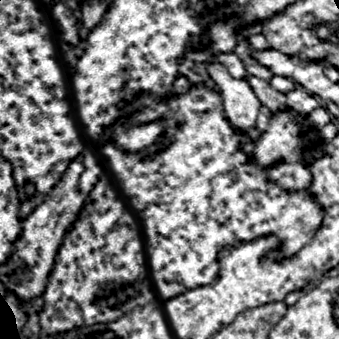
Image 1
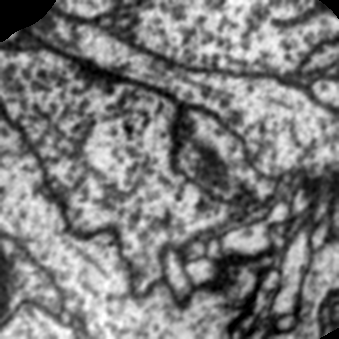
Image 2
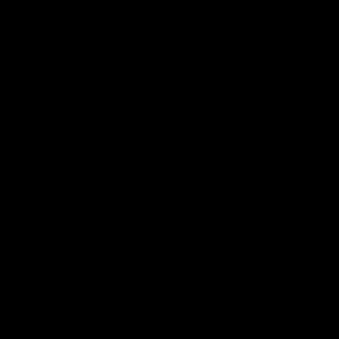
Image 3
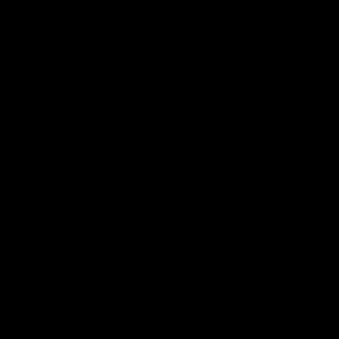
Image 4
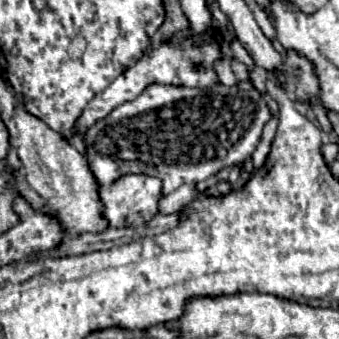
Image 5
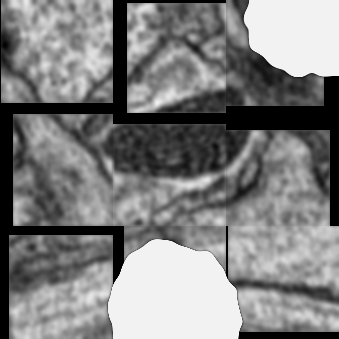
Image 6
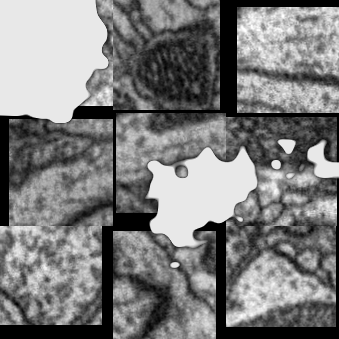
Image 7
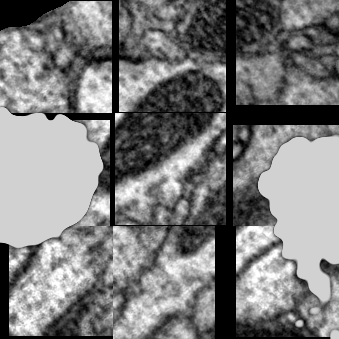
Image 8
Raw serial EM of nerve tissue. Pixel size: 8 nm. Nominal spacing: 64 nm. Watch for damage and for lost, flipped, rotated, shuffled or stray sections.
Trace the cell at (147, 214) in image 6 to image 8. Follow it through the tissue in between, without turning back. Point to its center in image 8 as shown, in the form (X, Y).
(162, 217)

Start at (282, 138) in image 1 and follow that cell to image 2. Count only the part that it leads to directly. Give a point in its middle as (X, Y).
(204, 271)

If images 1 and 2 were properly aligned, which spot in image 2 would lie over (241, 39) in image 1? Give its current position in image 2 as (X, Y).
(313, 233)

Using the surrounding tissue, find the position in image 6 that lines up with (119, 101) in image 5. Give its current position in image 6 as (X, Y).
(132, 104)

